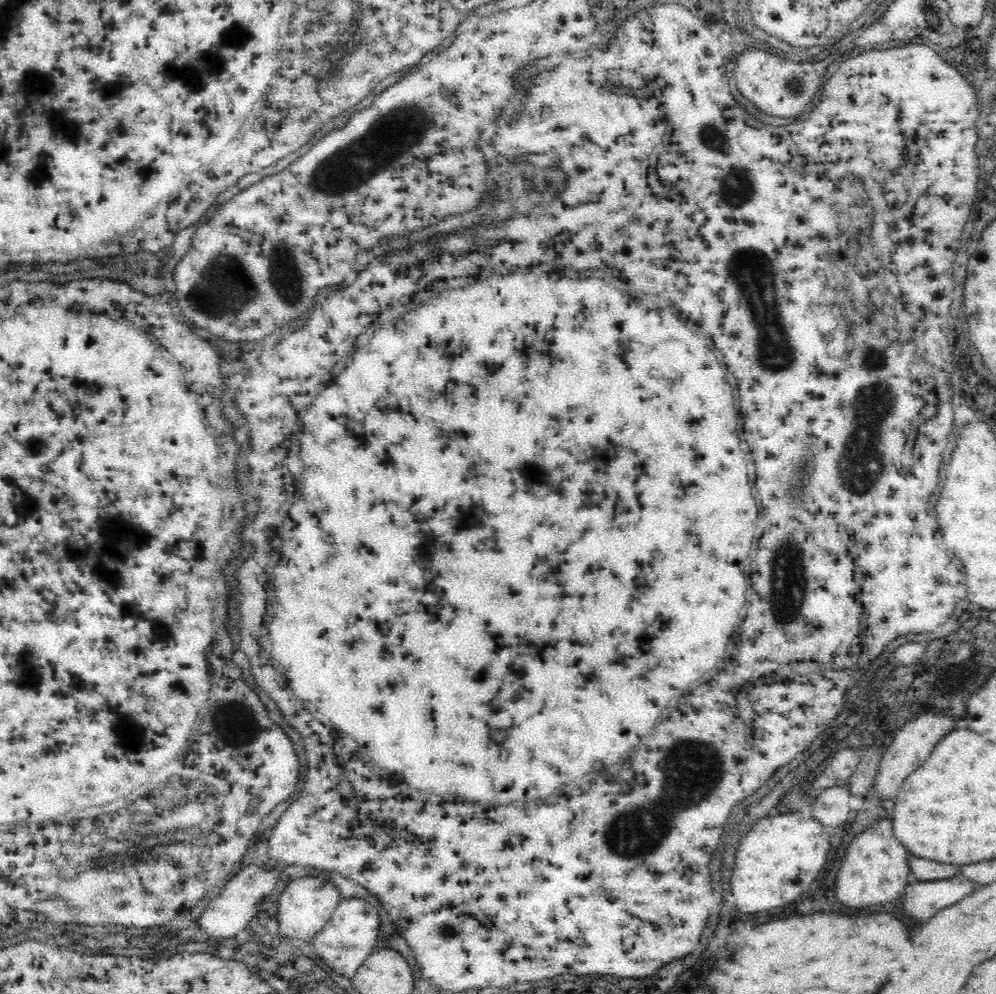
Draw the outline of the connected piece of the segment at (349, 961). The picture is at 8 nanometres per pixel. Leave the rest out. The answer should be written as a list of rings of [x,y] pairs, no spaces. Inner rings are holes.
[[[360,898],[341,900],[335,908],[330,920],[324,928],[317,932],[310,940],[316,948],[316,954],[340,976],[352,978],[356,970],[370,954],[376,950],[378,936],[378,911],[370,903]]]

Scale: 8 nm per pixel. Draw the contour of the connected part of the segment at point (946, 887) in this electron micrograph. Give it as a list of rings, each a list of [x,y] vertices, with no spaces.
[[[954,875],[932,881],[911,879],[902,892],[902,912],[912,920],[928,920],[938,910],[960,902],[978,888],[976,883]]]

